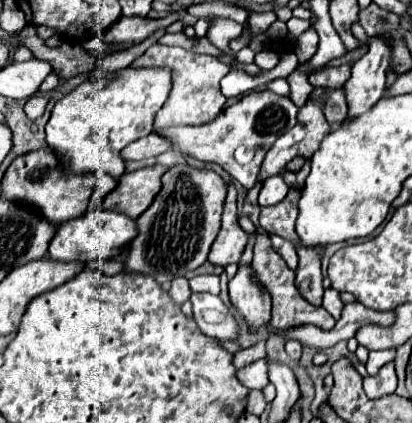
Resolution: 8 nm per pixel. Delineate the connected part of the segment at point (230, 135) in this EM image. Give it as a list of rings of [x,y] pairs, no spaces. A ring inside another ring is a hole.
[[[263,90],[263,92],[245,94],[207,124],[177,126],[177,128],[165,128],[157,132],[175,140],[183,154],[191,154],[203,162],[221,164],[239,184],[243,184],[249,190],[253,188],[259,176],[265,152],[271,150],[271,146],[281,134],[293,128],[295,120],[297,120],[297,106],[291,102],[291,98],[277,96],[269,90]]]

